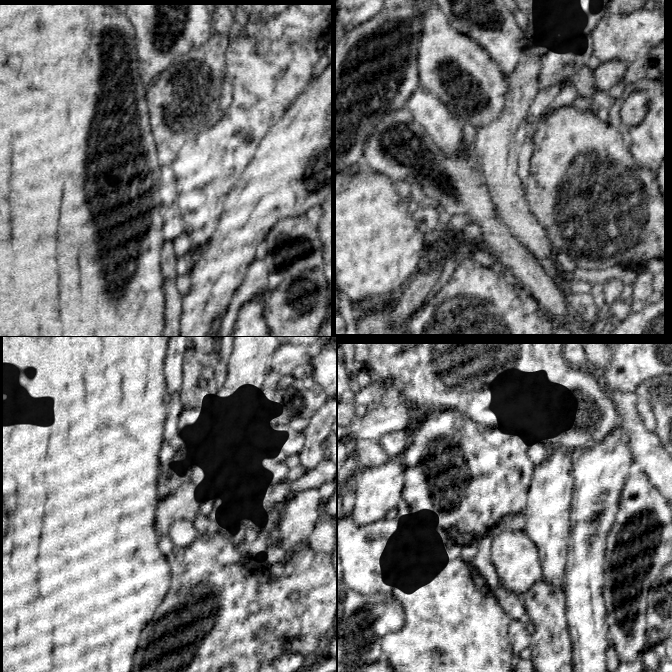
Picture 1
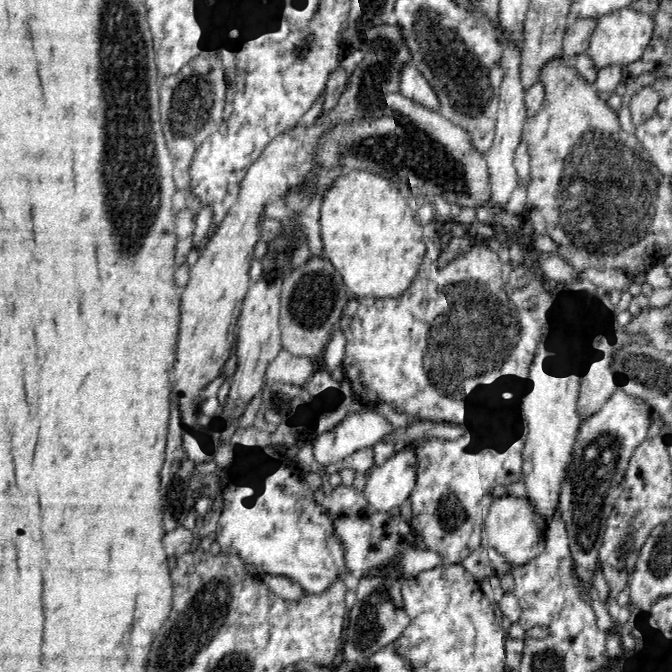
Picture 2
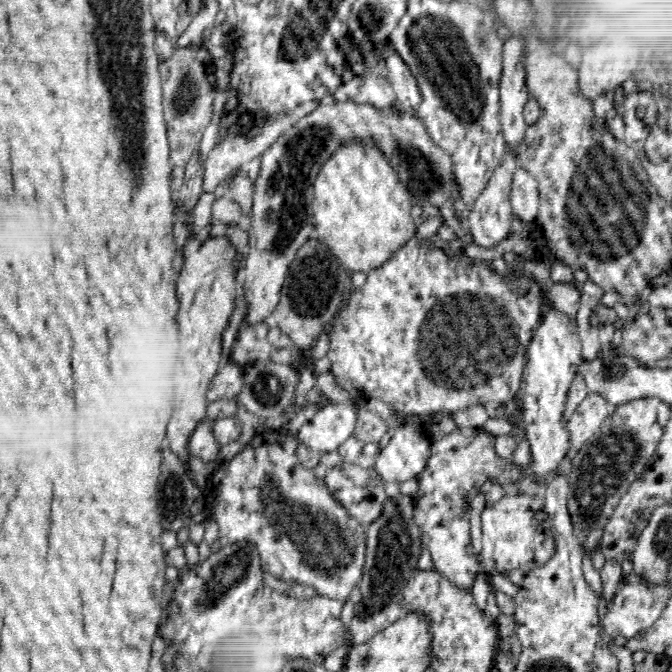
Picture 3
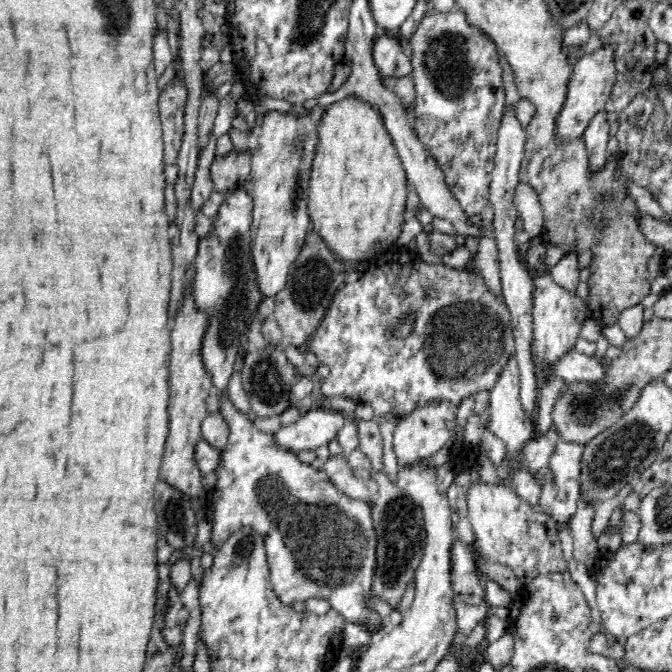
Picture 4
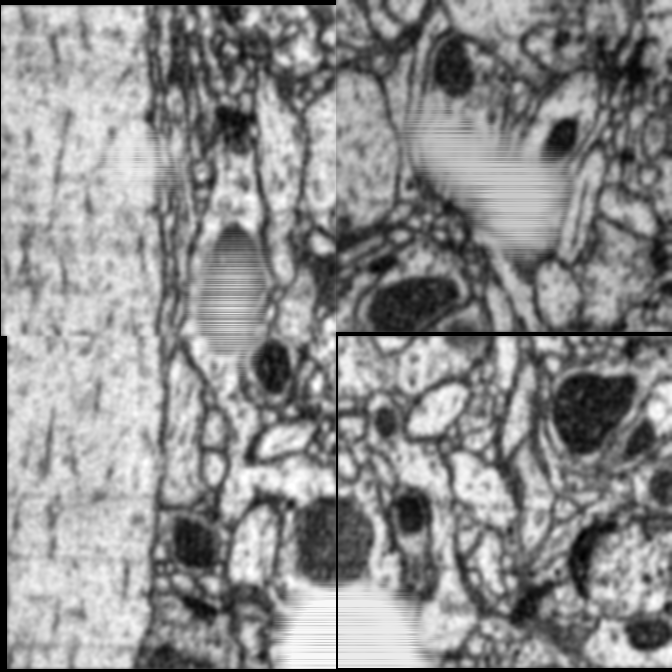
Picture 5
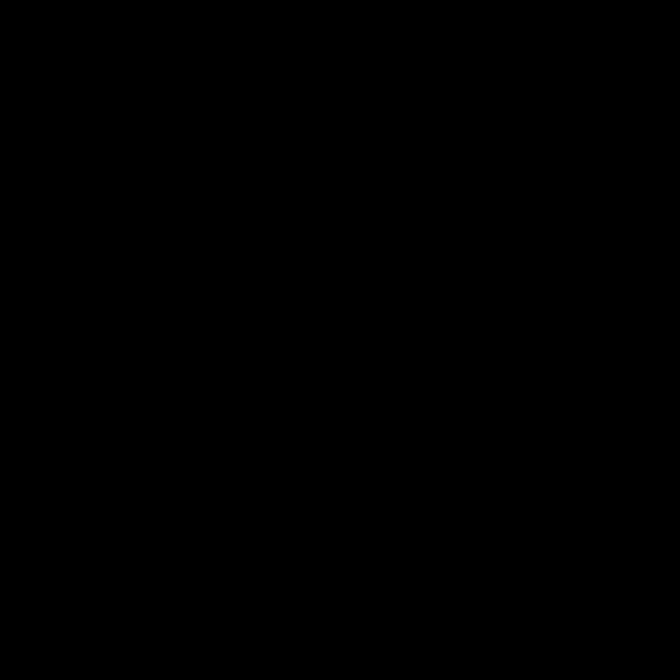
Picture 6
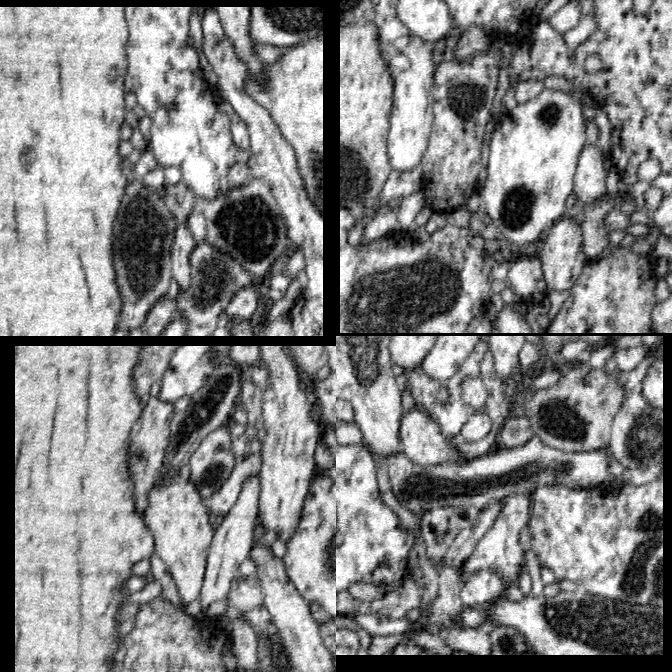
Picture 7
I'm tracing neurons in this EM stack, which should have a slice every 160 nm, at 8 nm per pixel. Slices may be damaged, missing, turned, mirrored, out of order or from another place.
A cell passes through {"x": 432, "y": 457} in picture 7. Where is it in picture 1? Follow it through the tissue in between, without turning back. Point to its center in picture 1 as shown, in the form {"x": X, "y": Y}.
{"x": 517, "y": 560}

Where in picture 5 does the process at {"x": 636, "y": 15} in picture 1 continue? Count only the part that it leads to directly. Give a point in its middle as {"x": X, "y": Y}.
{"x": 565, "y": 119}

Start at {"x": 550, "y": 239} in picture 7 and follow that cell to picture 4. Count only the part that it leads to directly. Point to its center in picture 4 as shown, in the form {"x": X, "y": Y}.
{"x": 558, "y": 315}

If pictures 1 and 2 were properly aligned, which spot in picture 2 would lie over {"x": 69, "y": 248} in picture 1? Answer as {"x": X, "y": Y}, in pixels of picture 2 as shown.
{"x": 77, "y": 254}

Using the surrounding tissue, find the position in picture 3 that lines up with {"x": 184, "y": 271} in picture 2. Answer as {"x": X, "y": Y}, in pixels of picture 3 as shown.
{"x": 181, "y": 260}

